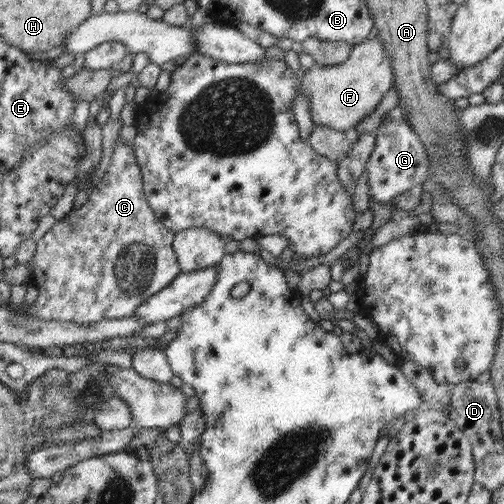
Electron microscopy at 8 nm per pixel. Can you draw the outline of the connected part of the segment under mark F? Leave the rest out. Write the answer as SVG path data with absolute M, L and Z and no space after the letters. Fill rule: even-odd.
M377 37L351 48L346 62L334 66L313 66L297 78L298 91L310 99L310 115L314 125L323 125L330 129L354 132L354 128L365 117L371 115L382 98L394 86L392 59Z

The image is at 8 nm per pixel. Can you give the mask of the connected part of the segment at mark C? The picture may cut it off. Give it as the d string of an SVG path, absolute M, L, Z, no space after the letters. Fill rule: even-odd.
M116 143L112 154L112 163L108 166L106 174L100 178L95 186L95 191L90 194L90 198L81 204L78 208L73 208L67 215L61 219L56 219L52 228L48 230L41 239L36 242L36 253L30 261L27 262L30 266L30 284L33 284L38 289L38 297L35 302L28 307L28 314L34 318L41 320L56 320L74 322L77 324L90 324L104 320L114 320L124 317L134 317L136 309L140 304L168 286L173 278L181 271L177 261L176 253L174 252L172 243L175 233L169 228L166 228L159 218L152 212L152 209L147 205L144 191L142 191L142 172L140 165L133 153L133 145L124 143Z

